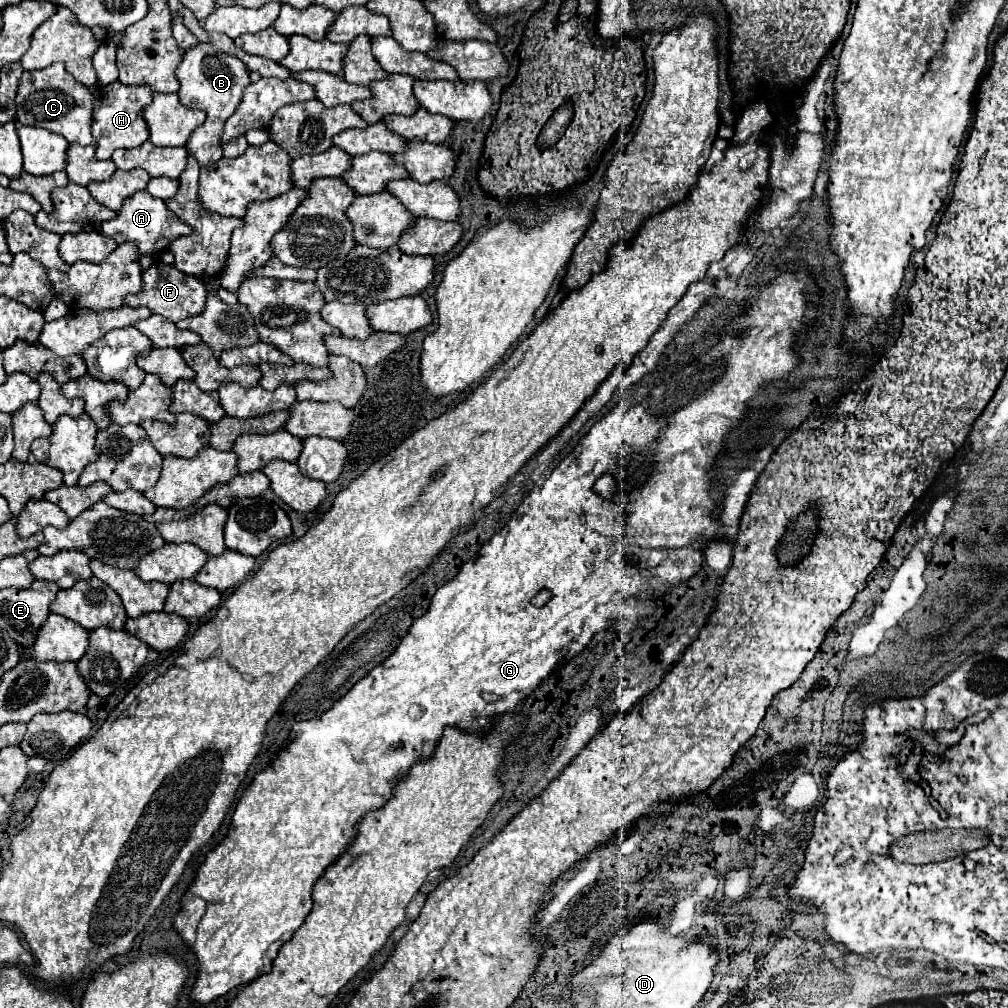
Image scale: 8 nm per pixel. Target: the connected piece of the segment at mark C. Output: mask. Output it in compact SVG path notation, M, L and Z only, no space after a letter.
M50 64L42 70L24 70L20 78L20 88L16 94L18 120L22 124L42 126L50 132L64 136L68 142L78 144L94 144L94 136L90 132L92 124L92 92L78 84L70 72L66 72L64 64Z

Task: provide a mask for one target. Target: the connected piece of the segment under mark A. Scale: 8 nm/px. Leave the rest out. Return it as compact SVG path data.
M140 190L132 198L124 200L118 216L112 220L106 220L100 226L100 232L104 236L114 238L118 244L126 242L126 240L134 240L142 254L150 254L150 252L160 252L164 248L168 248L170 242L178 236L192 234L192 228L188 224L184 224L182 220L178 220L178 216L166 208L164 200L150 196L146 190Z

